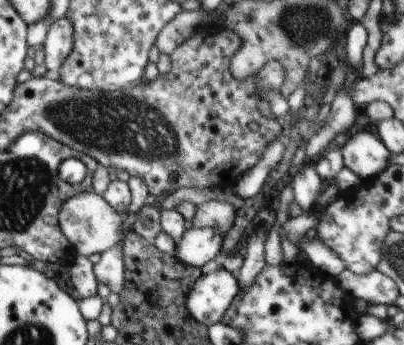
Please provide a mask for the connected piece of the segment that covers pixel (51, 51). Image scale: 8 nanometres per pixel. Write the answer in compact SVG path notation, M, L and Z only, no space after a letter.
M63 16L54 21L47 32L43 52L47 70L59 70L65 58L69 57L73 47L73 26Z

